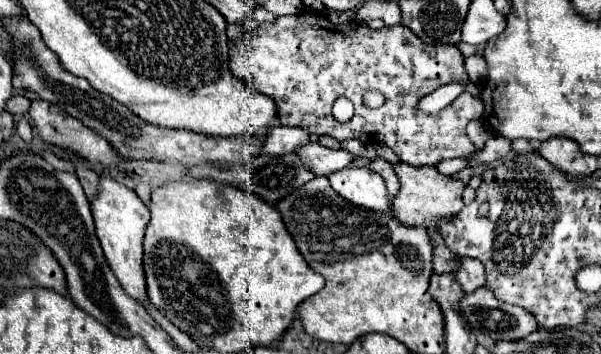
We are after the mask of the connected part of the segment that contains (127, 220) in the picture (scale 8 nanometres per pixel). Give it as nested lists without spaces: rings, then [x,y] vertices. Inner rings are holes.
[[[100,175],[100,191],[90,199],[90,209],[96,223],[96,235],[104,249],[104,257],[122,283],[124,291],[134,297],[136,301],[146,299],[146,283],[144,283],[144,271],[142,271],[142,239],[144,229],[150,221],[148,207],[140,201],[136,191],[130,187],[114,181],[112,177]]]

